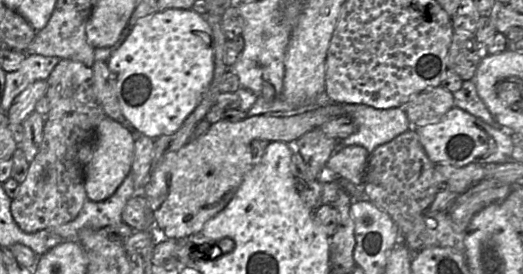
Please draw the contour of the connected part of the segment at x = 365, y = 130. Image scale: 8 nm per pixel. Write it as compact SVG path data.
M343 104L343 107L344 115L355 122L357 130L349 137L339 140L339 146L359 145L371 154L380 145L390 142L412 128L404 108L375 109L364 104Z

